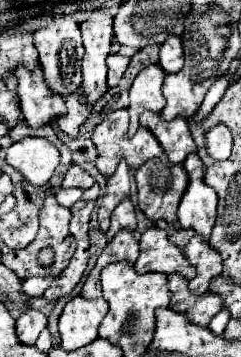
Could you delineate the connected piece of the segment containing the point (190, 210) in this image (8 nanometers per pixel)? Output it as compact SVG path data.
M191 153L185 159L183 169L189 175L189 183L187 183L187 189L181 197L179 211L177 211L179 225L183 229L189 229L189 227L195 229L199 235L205 237L205 241L209 241L211 229L215 225L217 193L215 193L215 189L205 185L205 181L203 181L205 167L195 153Z

